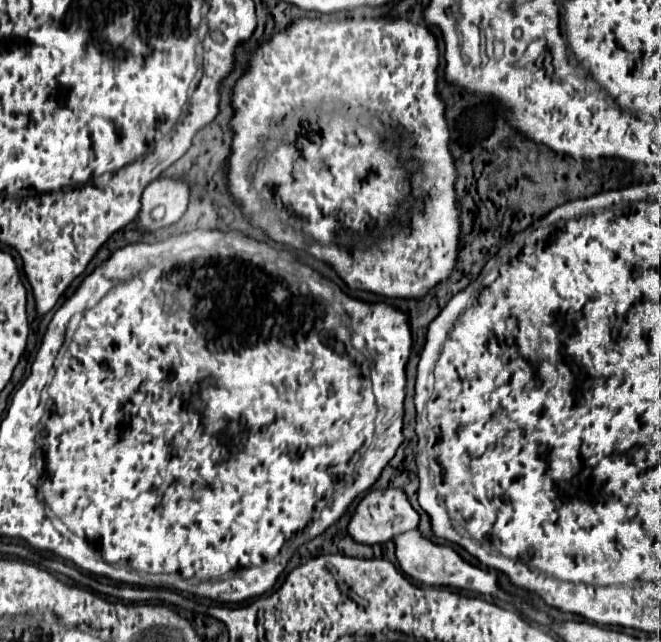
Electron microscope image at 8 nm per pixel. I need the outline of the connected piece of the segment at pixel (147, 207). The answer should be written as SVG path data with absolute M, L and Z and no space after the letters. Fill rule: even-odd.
M157 178L153 180L141 198L141 210L137 216L137 230L139 232L155 232L177 222L189 204L189 186L183 180L173 178ZM155 206L165 208L165 216L161 222L151 222L149 212Z

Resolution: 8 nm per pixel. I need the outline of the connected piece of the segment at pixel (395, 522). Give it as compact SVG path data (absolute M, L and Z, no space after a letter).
M387 488L387 490L371 490L355 508L347 532L351 534L351 538L359 544L381 544L391 540L393 536L413 530L419 524L419 514L413 510L413 506L409 504L407 496L403 490L395 490L395 488Z

